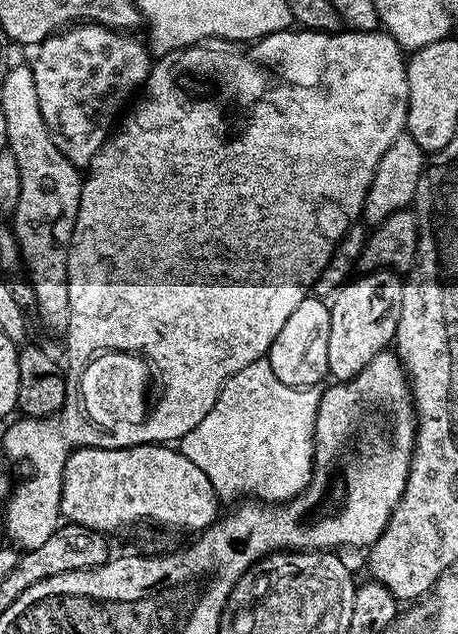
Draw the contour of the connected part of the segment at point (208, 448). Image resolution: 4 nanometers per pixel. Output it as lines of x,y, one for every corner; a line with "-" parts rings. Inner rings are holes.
269,361
253,362
248,364
248,368
240,368
240,372
230,375
208,416
181,438
181,452
196,464
196,468
200,468
200,472
204,472
204,476
208,476
219,499
246,494
242,496
271,504
285,504
305,490
314,472
314,425
321,399
322,390
318,386
289,386
272,372

